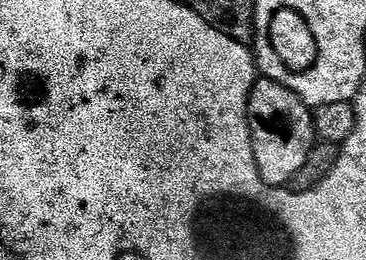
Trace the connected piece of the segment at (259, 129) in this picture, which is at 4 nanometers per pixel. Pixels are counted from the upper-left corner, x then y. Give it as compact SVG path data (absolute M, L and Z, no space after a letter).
M265 78L255 79L248 106L246 107L248 127L252 134L252 150L260 178L269 188L289 185L290 179L308 162L308 154L314 149L316 133L314 113L288 86Z

